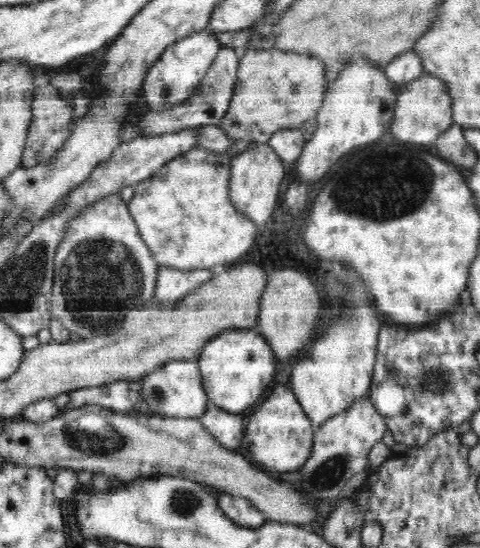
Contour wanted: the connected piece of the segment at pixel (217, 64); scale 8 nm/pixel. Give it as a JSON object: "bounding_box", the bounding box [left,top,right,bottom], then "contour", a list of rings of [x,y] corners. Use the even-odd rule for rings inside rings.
{"bounding_box":[137,49,239,137],"contour":[[[220,49],[204,79],[199,83],[195,95],[186,100],[186,103],[172,107],[168,111],[158,111],[158,113],[148,111],[137,125],[140,130],[139,133],[141,133],[138,137],[158,137],[158,135],[173,134],[176,131],[220,125],[221,119],[226,116],[234,96],[238,68],[239,59],[236,57],[234,49]]]}

